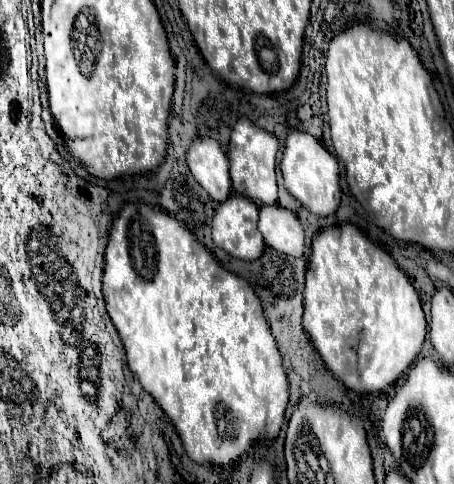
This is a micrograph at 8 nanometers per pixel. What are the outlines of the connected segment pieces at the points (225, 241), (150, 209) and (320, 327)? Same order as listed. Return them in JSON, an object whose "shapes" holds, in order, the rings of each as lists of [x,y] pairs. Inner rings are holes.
{"shapes":[[[[231,194],[213,216],[213,242],[241,260],[257,260],[265,242],[257,228],[259,206],[247,196]]],[[[125,204],[121,208],[121,212],[117,214],[117,218],[113,220],[113,230],[109,232],[109,242],[107,242],[107,250],[105,250],[105,274],[103,274],[103,296],[107,302],[107,312],[121,336],[121,342],[125,346],[127,352],[127,364],[131,368],[131,372],[139,378],[141,386],[157,400],[157,404],[165,410],[165,414],[171,418],[171,422],[175,424],[183,446],[189,454],[191,460],[199,462],[199,464],[215,464],[219,468],[231,466],[233,462],[239,460],[239,456],[243,456],[247,452],[247,448],[253,444],[253,440],[259,440],[263,436],[275,438],[281,430],[283,424],[283,416],[285,416],[285,408],[289,402],[289,384],[287,384],[287,374],[285,368],[281,364],[281,354],[275,346],[275,338],[269,330],[269,324],[263,316],[263,308],[259,298],[255,296],[253,288],[249,286],[247,280],[239,278],[237,274],[227,272],[217,258],[199,244],[199,240],[187,230],[187,226],[183,226],[173,214],[169,214],[167,210],[159,208],[159,206],[151,206],[151,204]]],[[[343,222],[315,234],[305,276],[303,328],[321,354],[327,368],[355,392],[381,392],[411,368],[427,336],[427,320],[421,298],[393,256],[367,238],[355,224]],[[361,338],[365,352],[359,352]]]]}

